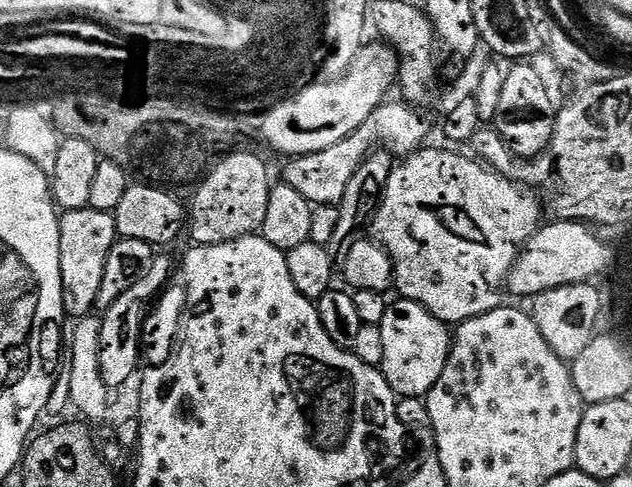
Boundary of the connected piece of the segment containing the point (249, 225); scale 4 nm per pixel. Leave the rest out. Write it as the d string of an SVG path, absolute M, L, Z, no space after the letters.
M243 150L224 155L194 191L193 206L189 208L192 241L200 246L214 246L258 233L267 214L267 196L272 185L267 166L257 155Z

